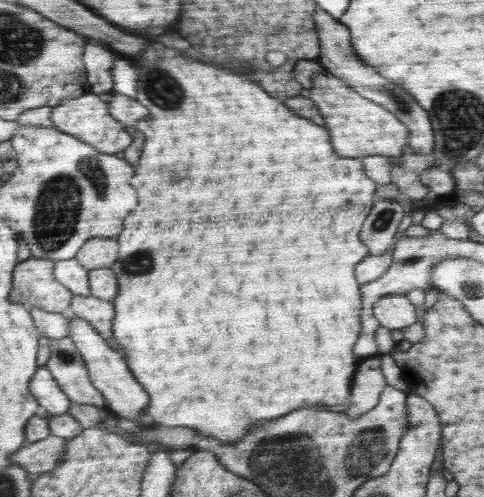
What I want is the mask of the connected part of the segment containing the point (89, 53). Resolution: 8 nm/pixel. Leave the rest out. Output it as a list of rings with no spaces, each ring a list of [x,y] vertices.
[[[86,38],[84,64],[90,91],[94,94],[112,93],[112,66],[120,55],[112,47],[94,39]]]

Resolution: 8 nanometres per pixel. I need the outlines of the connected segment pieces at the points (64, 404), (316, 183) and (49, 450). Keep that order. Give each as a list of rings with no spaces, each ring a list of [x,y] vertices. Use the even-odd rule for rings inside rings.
[[[46,365],[38,368],[30,388],[34,388],[33,395],[40,402],[42,413],[50,414],[50,416],[69,414],[68,410],[70,410],[72,401],[69,399],[69,396],[62,392],[62,389],[54,380],[52,373],[46,368]]]
[[[166,48],[166,52],[168,54],[158,56],[154,62],[146,60],[144,51],[136,60],[131,60],[136,64],[142,78],[138,80],[138,94],[135,99],[148,108],[148,116],[136,123],[136,128],[146,136],[146,142],[144,142],[140,162],[136,166],[134,188],[138,188],[144,200],[140,204],[142,208],[138,206],[134,210],[134,216],[130,216],[130,222],[124,222],[124,228],[116,238],[119,245],[118,260],[111,267],[118,279],[118,294],[112,302],[117,314],[113,321],[114,339],[122,347],[121,353],[128,361],[130,371],[133,372],[138,383],[149,392],[150,403],[144,408],[145,420],[154,422],[157,426],[190,427],[196,429],[200,436],[214,437],[220,441],[234,441],[246,435],[250,425],[254,425],[256,420],[276,419],[312,404],[344,405],[350,396],[351,384],[356,372],[358,360],[354,358],[353,350],[361,329],[359,320],[361,285],[354,278],[354,268],[369,255],[368,248],[360,240],[360,230],[374,204],[374,192],[378,188],[376,182],[366,175],[362,157],[334,156],[333,146],[330,146],[331,142],[328,138],[329,130],[326,126],[298,116],[298,113],[292,112],[290,107],[286,108],[280,100],[268,96],[262,90],[260,83],[248,80],[246,72],[240,74],[236,70],[224,70],[218,64],[206,64],[204,60],[184,56],[174,48]],[[206,146],[208,146],[208,174],[204,174],[206,178],[202,184],[194,184],[200,180],[200,178],[194,180],[194,176],[202,174],[202,170],[194,170],[194,164],[202,164],[198,160],[202,158],[200,152],[204,152]],[[182,168],[188,170],[188,178],[174,180],[172,172],[182,176]]]
[[[50,434],[42,440],[25,445],[11,455],[10,460],[22,465],[30,479],[36,480],[40,474],[54,470],[66,453],[66,438]]]

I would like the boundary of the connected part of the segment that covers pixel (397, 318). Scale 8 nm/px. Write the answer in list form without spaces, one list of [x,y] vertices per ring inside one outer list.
[[[386,295],[378,298],[378,302],[374,304],[373,316],[380,327],[398,330],[417,322],[418,308],[406,295]]]

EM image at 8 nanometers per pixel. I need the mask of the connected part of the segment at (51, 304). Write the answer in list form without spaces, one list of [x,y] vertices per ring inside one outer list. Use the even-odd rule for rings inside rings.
[[[38,258],[18,264],[18,272],[14,272],[14,302],[26,304],[26,309],[66,312],[75,294],[54,276],[54,264],[53,260]]]

